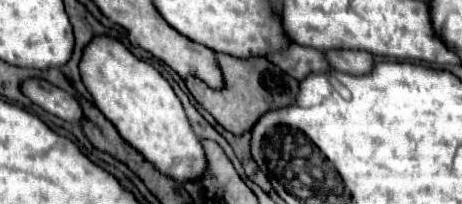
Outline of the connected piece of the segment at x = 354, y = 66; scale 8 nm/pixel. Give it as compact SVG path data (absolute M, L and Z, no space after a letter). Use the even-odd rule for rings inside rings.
M328 51L326 59L336 71L348 75L366 75L374 67L374 55L366 51Z

